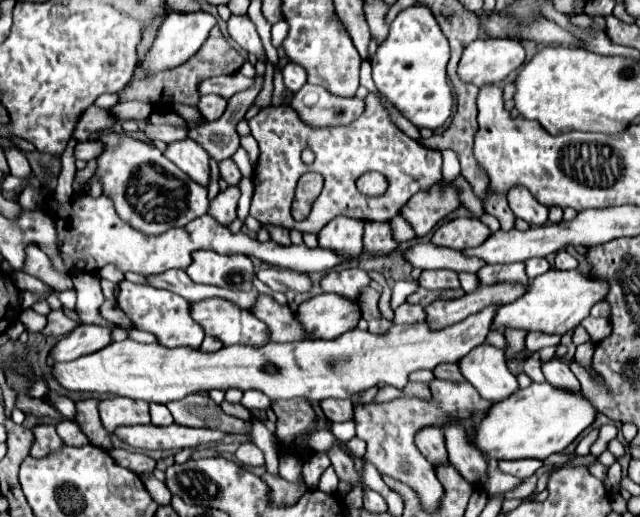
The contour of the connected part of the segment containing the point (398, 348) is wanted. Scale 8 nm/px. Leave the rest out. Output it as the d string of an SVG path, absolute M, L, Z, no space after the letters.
M486 306L484 310L470 314L464 322L446 326L444 330L432 330L428 322L392 324L392 328L384 334L372 334L372 332L362 332L354 328L334 340L300 340L300 342L284 342L284 344L268 342L264 346L224 346L216 352L204 352L200 348L188 348L188 346L166 348L160 344L138 344L134 340L124 340L124 342L112 342L104 350L80 356L72 362L54 364L54 376L64 388L72 392L116 394L132 400L146 400L146 402L158 402L158 404L180 400L188 394L210 392L210 390L226 392L230 388L236 388L242 392L260 390L272 402L280 398L282 400L306 398L314 402L320 402L324 398L352 398L354 394L362 394L368 388L376 386L378 382L404 388L408 382L408 376L416 370L434 370L442 362L458 362L474 346L484 344L496 310L498 306Z

